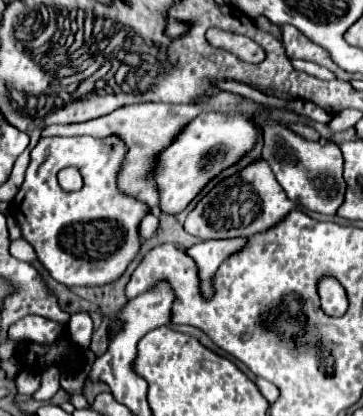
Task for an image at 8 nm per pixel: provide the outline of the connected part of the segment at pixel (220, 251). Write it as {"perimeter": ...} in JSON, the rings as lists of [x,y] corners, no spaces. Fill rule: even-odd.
{"perimeter":[[[235,237],[235,239],[209,239],[193,245],[187,253],[197,261],[199,275],[203,281],[209,281],[211,275],[217,271],[217,267],[231,257],[233,253],[245,249],[249,245],[247,237]]]}

